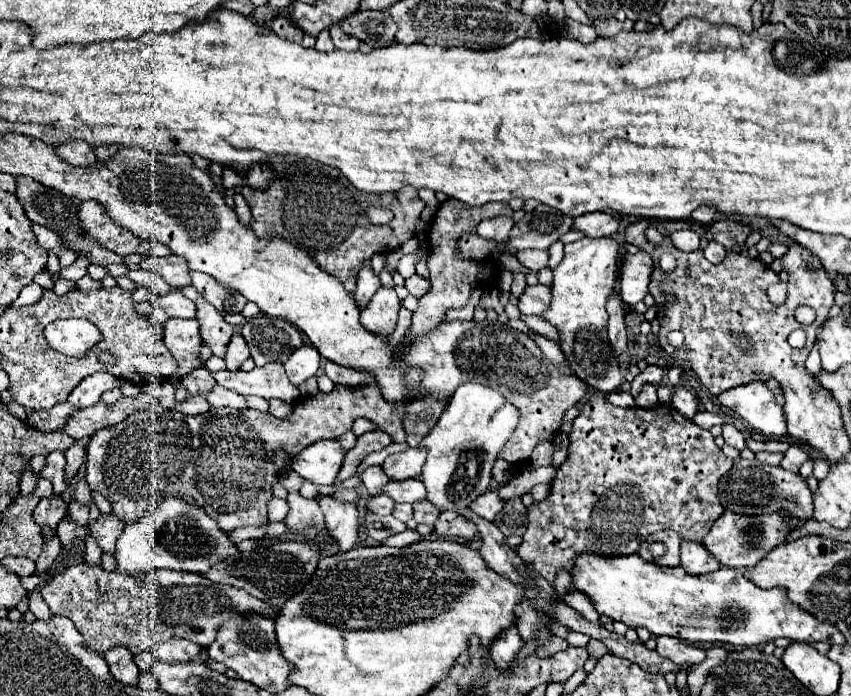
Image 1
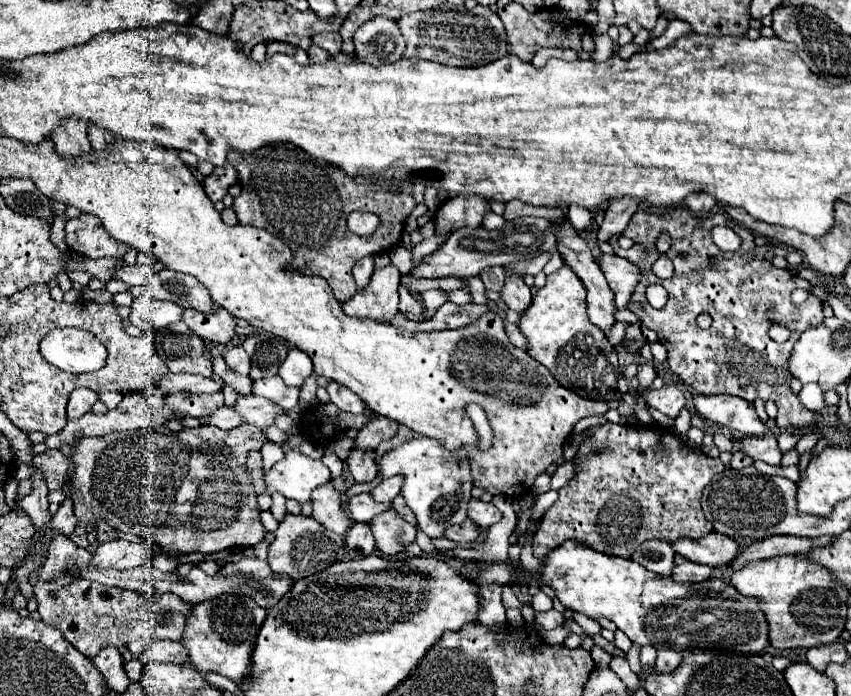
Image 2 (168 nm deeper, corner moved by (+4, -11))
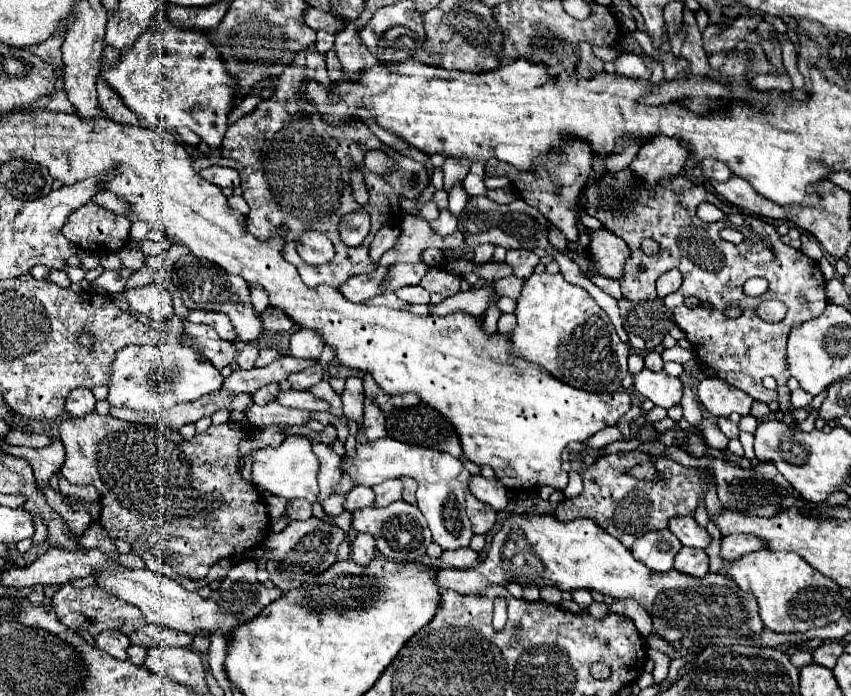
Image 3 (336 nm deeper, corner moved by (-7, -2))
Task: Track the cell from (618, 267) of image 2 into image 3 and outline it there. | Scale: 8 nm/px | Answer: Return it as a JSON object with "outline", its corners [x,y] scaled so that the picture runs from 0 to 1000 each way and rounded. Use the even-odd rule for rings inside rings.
{"outline":[[[689,329],[689,335],[693,338],[693,352],[691,352],[691,364],[700,378],[700,386],[705,395],[710,398],[719,398],[719,401],[729,401],[733,375],[738,372],[738,352],[733,352],[733,346],[729,346],[729,341],[724,341],[722,335],[714,335],[712,329]]]}

